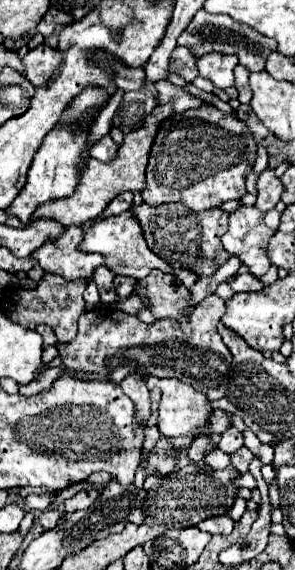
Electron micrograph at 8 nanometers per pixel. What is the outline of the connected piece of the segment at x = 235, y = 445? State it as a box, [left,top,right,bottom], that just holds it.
[219,428,243,454]

